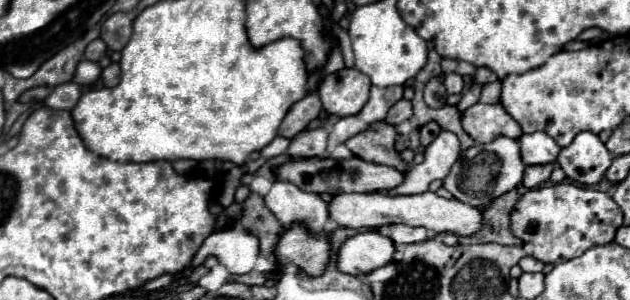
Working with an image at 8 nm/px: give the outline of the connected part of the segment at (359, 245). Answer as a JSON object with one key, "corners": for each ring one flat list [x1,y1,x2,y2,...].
{"corners":[[377,230,359,232,347,238,337,250,337,270,345,274,365,274,393,260,393,242]]}

